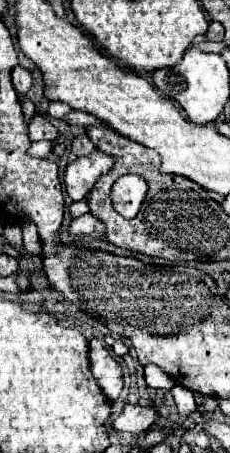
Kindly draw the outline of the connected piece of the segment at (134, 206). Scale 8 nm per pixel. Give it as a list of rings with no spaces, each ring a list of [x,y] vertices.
[[[139,175],[119,177],[111,189],[111,201],[115,211],[125,219],[133,219],[141,209],[147,189],[147,181],[143,181]]]

